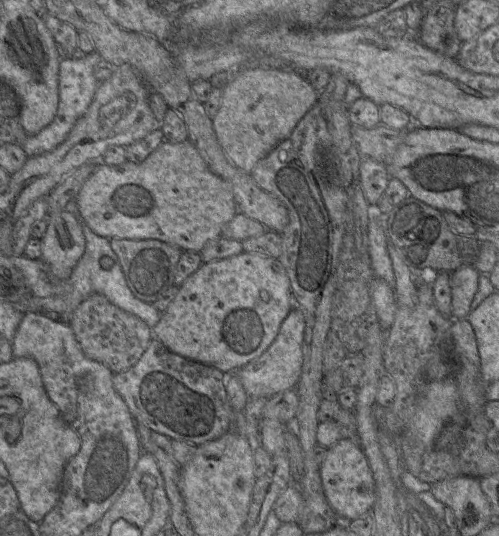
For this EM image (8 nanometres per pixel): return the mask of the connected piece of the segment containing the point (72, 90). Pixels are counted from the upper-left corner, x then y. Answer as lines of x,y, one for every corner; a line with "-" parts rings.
85,55
81,57
62,57
59,65
59,105
53,121
35,135
28,135
23,144
23,149
28,157
44,154
55,149
63,143
74,127
91,105
99,82
93,69
86,60

